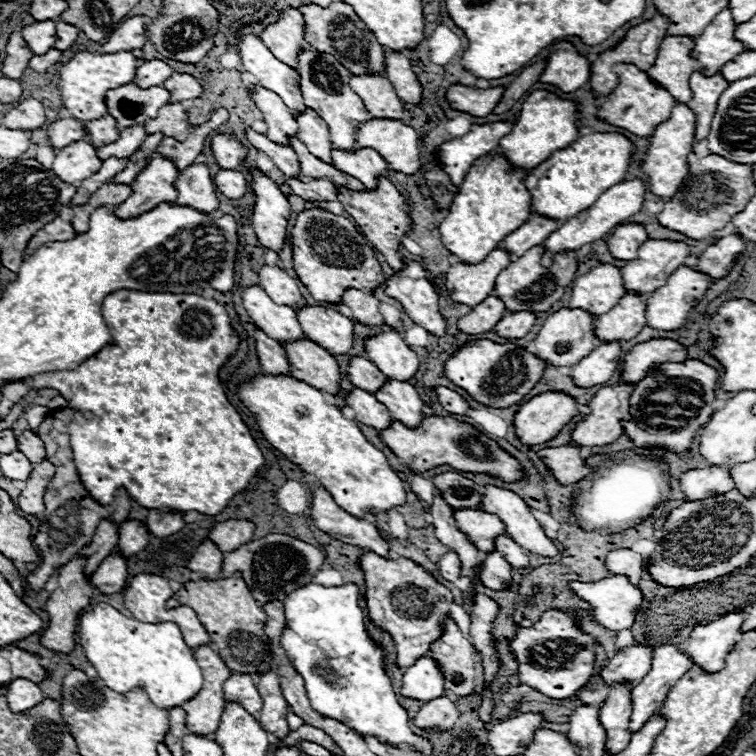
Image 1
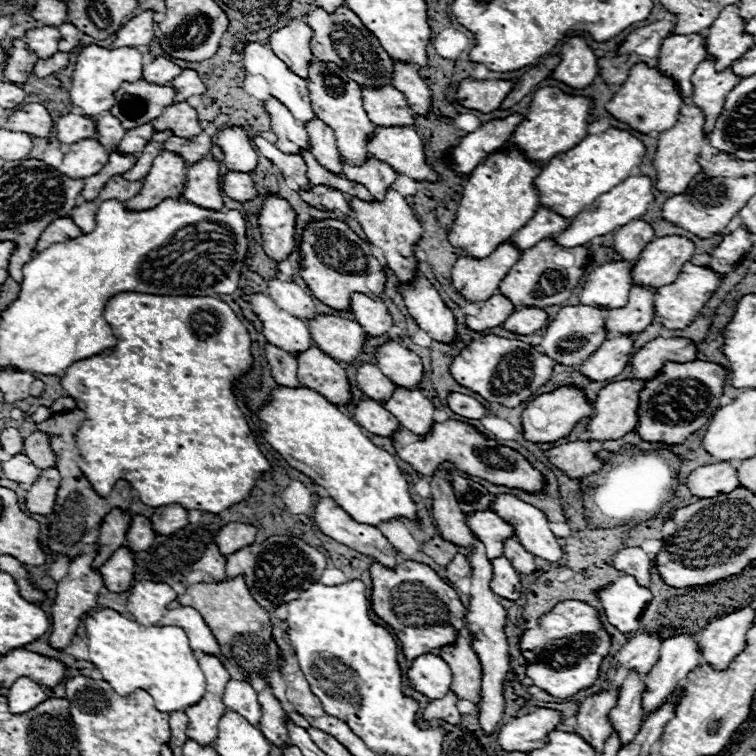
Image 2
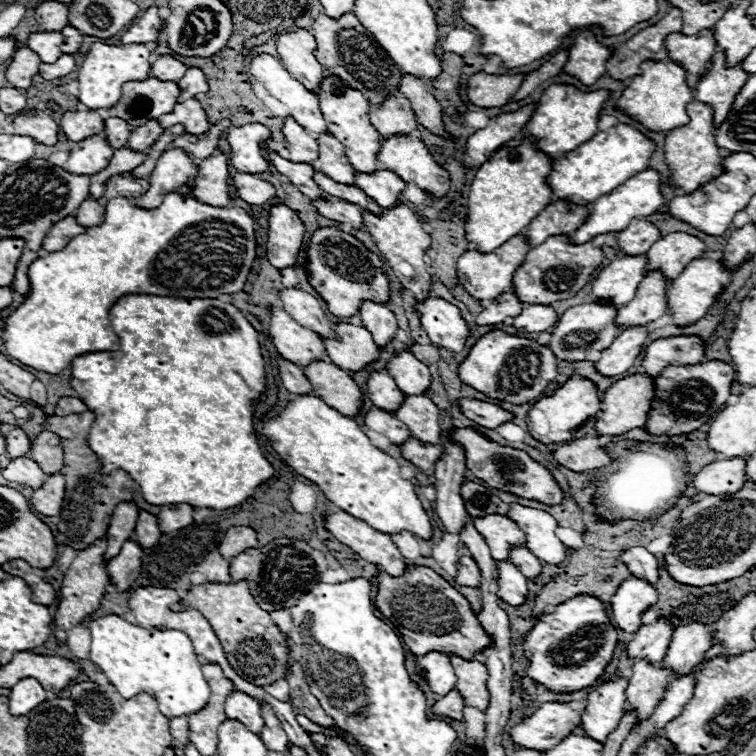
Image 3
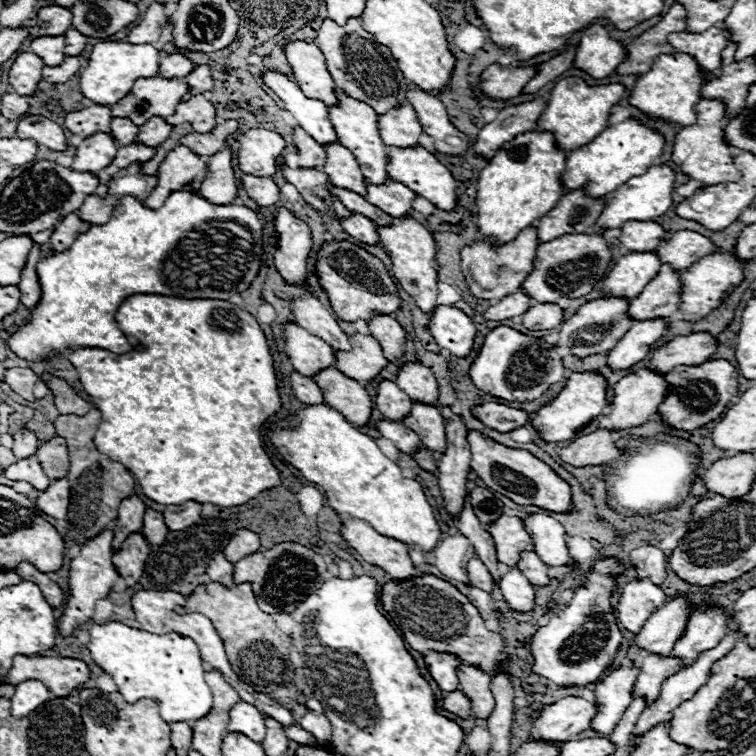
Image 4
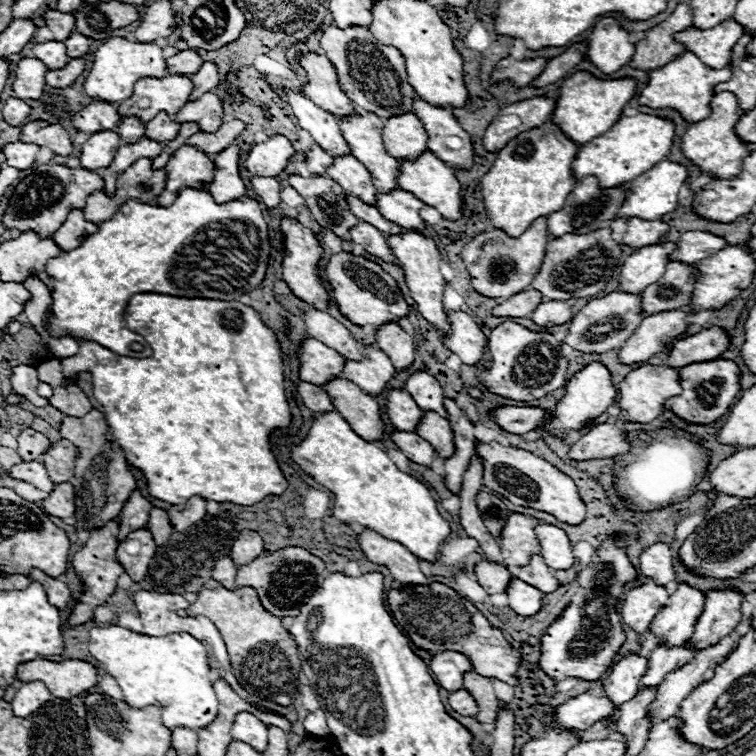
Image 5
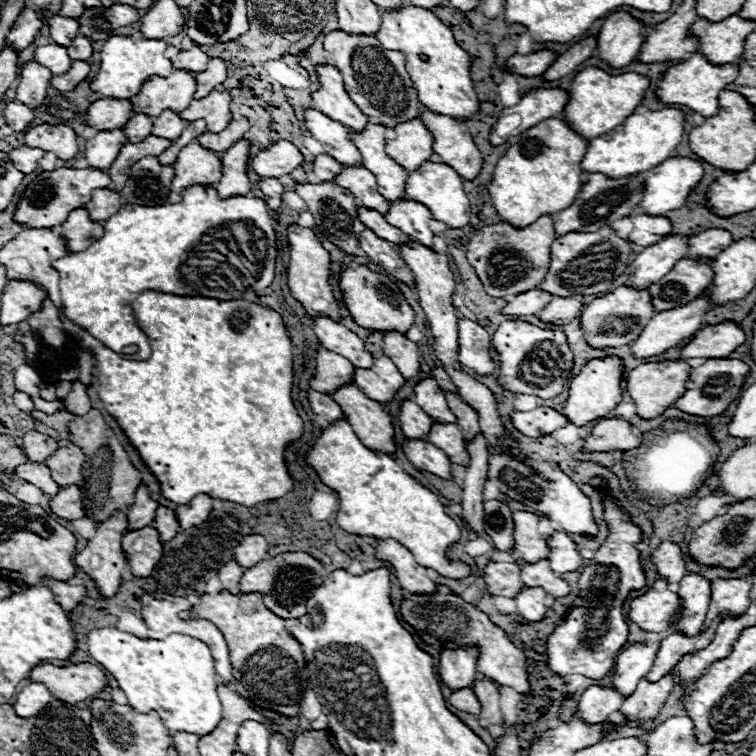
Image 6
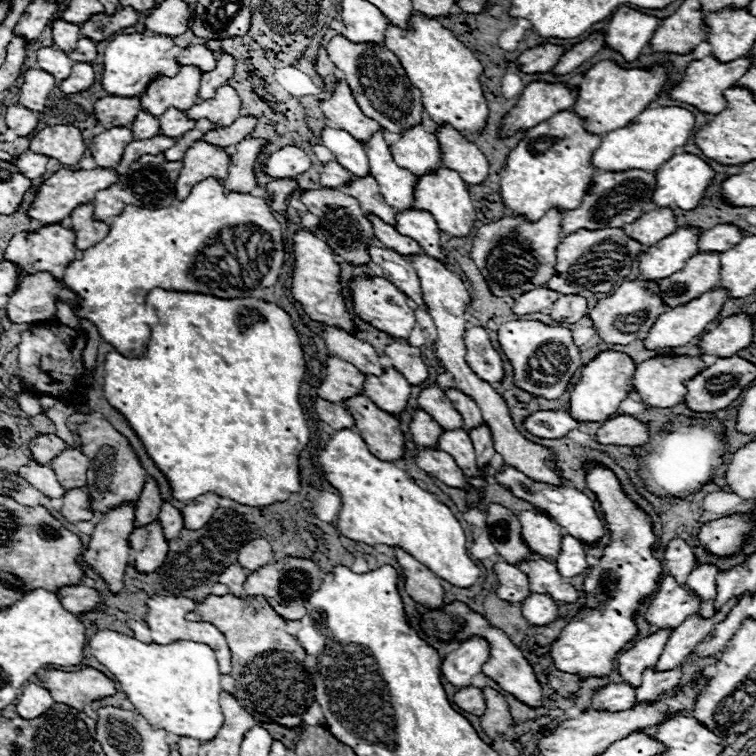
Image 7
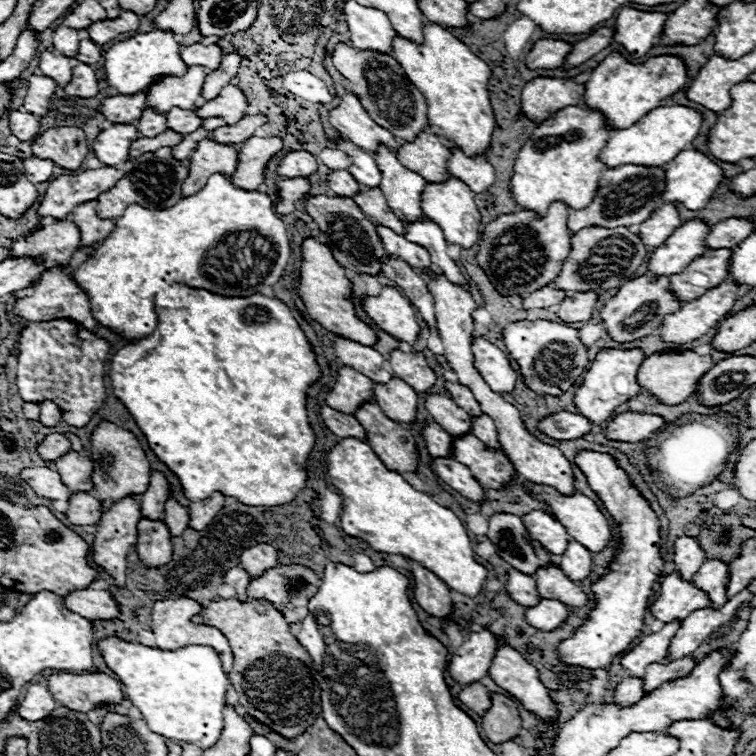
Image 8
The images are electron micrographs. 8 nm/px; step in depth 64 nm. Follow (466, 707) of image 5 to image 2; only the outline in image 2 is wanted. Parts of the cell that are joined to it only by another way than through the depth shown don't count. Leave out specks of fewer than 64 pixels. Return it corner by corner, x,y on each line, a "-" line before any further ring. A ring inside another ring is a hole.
448,692
444,698
432,700
424,710
422,710
422,720
432,722
432,720
446,720
448,724
458,724
460,722
460,712
456,708
456,694

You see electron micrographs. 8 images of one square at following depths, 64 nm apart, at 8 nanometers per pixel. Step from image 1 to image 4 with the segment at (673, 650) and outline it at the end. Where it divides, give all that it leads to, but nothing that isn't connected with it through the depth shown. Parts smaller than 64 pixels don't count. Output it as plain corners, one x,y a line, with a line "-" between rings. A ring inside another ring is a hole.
698,608
688,624
680,640
676,640
672,656
682,660
682,666
690,666
700,652
714,648
726,636
726,610
724,608

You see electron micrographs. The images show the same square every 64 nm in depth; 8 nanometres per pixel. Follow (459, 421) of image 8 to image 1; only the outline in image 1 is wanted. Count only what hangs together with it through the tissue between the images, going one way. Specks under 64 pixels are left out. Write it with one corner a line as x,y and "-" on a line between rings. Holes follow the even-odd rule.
394,328
380,330
364,340
366,356
388,376
396,380
410,380
418,370
418,356
402,340

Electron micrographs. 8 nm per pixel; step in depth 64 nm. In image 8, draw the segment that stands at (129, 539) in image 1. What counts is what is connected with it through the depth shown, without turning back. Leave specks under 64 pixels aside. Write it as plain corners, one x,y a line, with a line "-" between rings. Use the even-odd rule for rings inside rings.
170,498
166,502
162,518
164,518
164,522
166,522
168,530
170,530
170,536
180,536
188,528
188,520
190,520
188,510
184,506
180,506
174,498

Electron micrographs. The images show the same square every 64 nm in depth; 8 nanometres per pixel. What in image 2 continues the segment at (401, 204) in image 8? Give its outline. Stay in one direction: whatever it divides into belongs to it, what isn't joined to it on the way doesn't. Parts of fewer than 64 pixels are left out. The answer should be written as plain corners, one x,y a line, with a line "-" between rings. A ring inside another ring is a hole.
312,58
312,62
308,64
306,82
308,82
306,88
310,92
310,102
312,102
314,114
334,130
340,154
352,164
362,164
368,156
366,136
372,132
370,128
374,128
374,124
370,122
366,110
362,106
362,96
360,96
358,84
354,80
350,80
346,76
346,72
342,72
342,68
338,68
334,62
318,62
316,58

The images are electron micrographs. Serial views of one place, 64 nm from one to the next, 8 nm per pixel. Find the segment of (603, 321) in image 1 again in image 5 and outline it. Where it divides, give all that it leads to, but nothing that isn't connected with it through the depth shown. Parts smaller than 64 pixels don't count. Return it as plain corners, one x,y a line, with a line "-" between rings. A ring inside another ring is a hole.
680,262
666,264
664,276
650,284
640,296
640,312
644,316
654,316
658,312
670,312
688,304
694,286
694,268

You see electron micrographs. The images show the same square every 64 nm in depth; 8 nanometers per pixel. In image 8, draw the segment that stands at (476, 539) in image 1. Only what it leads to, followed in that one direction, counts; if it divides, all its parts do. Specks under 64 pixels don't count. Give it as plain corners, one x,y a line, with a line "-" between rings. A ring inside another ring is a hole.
536,510
536,512
524,514
522,520
526,524
526,530
530,532
530,538
536,540
542,548
546,548
546,552
564,554
570,536
566,528
552,514

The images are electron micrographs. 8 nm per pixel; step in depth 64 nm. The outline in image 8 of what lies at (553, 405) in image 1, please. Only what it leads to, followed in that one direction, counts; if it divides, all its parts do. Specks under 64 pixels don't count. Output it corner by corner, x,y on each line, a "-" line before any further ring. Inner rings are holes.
606,348
596,354
596,360
592,362
590,370
586,370
582,386
574,394
574,406
576,412
586,416
590,422
600,424
610,418
610,414
624,404
628,398
634,398
640,394
640,388
636,384
636,374
640,364
644,362
644,354
640,350
614,350

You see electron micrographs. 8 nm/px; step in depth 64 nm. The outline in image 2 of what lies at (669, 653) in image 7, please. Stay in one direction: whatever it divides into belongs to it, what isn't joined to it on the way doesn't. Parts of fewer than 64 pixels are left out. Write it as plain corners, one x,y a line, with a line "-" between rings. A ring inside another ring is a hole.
632,672
618,688
618,704
610,710
608,718
614,728
614,732
620,734
622,746
628,744
640,730
642,726
642,708
640,708
640,698
642,698
642,676

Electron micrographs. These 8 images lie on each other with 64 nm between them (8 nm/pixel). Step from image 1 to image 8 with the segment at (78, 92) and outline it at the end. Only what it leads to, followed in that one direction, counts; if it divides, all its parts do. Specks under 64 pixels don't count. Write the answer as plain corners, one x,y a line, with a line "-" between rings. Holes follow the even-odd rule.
152,30
146,34
134,34
132,38
114,42
104,52
106,82
116,88
120,94
136,94
150,88
156,82
156,76
182,76
186,64
180,58
180,44
174,40
172,32

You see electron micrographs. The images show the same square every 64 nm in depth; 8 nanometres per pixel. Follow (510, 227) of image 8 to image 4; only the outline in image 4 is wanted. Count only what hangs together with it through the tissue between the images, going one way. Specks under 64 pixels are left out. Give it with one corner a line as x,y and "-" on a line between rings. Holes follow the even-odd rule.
526,228
526,232
520,232
514,240
510,240
498,248
490,246
484,240
478,240
476,244
466,246
462,250
460,266
462,266
470,292
482,300
500,300
502,296
508,296
510,292
518,292
522,280
532,270
532,260
536,256
536,248
538,248
536,228

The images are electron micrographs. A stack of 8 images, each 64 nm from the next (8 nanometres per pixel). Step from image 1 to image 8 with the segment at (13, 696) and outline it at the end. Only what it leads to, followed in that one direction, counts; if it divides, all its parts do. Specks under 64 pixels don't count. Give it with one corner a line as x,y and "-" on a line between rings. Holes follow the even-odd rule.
30,684
24,698
20,700
18,704
18,714
24,718
24,720
42,720
46,718
58,704
54,702
52,694
48,692
46,686
40,686
40,684

